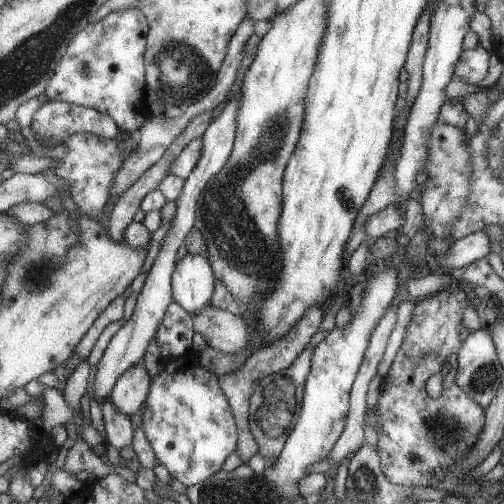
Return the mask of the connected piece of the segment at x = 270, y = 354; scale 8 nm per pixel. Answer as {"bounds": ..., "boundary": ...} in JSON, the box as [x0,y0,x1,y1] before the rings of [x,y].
{"bounds":[219,306,324,464],"boundary":[[[318,306],[312,307],[304,316],[296,323],[289,333],[284,335],[281,339],[273,341],[270,345],[265,345],[260,349],[253,349],[252,353],[245,359],[245,362],[233,372],[219,376],[219,386],[222,386],[223,394],[226,395],[227,402],[230,403],[231,410],[233,410],[236,418],[236,425],[238,426],[238,449],[239,458],[242,464],[247,464],[249,458],[258,452],[258,446],[248,427],[248,404],[249,397],[252,393],[254,382],[260,377],[283,370],[287,368],[293,359],[306,347],[309,338],[318,330],[320,321],[324,316],[324,310]]]}

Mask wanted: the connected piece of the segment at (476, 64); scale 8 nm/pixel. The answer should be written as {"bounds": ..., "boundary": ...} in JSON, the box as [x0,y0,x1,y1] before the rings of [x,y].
{"bounds":[453,45,487,84],"boundary":[[[480,45],[462,49],[459,60],[455,62],[453,77],[467,84],[477,84],[487,74],[487,53]]]}

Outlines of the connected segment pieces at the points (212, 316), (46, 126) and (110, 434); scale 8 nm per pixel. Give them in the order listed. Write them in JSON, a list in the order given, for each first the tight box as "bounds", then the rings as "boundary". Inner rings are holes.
[{"bounds":[190,304,249,354],"boundary":[[[205,304],[199,314],[190,316],[192,330],[203,336],[207,345],[217,352],[233,354],[249,346],[247,324],[232,309],[219,310]]]},{"bounds":[28,101,120,148],"boundary":[[[47,101],[39,105],[28,127],[35,140],[45,148],[55,148],[75,133],[91,133],[95,134],[97,138],[115,140],[120,131],[107,114],[101,114],[96,110],[91,110],[91,108],[75,106],[75,104],[53,101]]]},{"bounds":[100,396,132,450],"boundary":[[[109,396],[103,400],[100,409],[109,444],[117,450],[129,446],[132,443],[132,426],[129,417],[121,414],[117,408],[113,408],[113,404],[109,402]]]}]

